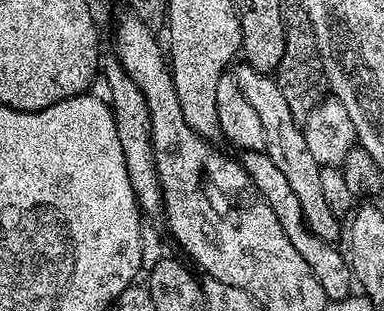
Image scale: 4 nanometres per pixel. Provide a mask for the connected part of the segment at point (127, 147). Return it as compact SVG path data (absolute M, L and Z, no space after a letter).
M108 54L103 57L102 74L113 88L110 107L118 126L118 142L122 142L122 150L126 154L126 174L130 174L130 186L136 192L136 203L140 205L141 213L145 217L163 217L164 195L160 189L160 179L154 162L152 123L150 110L146 106L146 98L142 90L138 90L136 83L128 77L115 55Z

